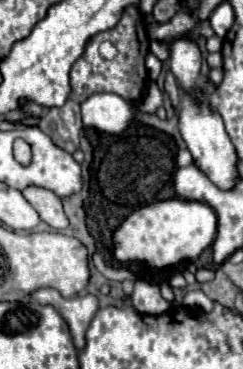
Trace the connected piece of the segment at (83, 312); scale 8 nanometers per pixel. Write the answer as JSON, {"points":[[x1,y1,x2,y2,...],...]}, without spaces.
{"points":[[52,288,36,290,32,296,38,304,50,304,58,310,58,314,66,320,66,324,70,328,74,346,82,352,86,348,86,330,88,330,94,314,98,312,98,298,92,294,84,294,84,296,74,296,74,298,64,300]]}

